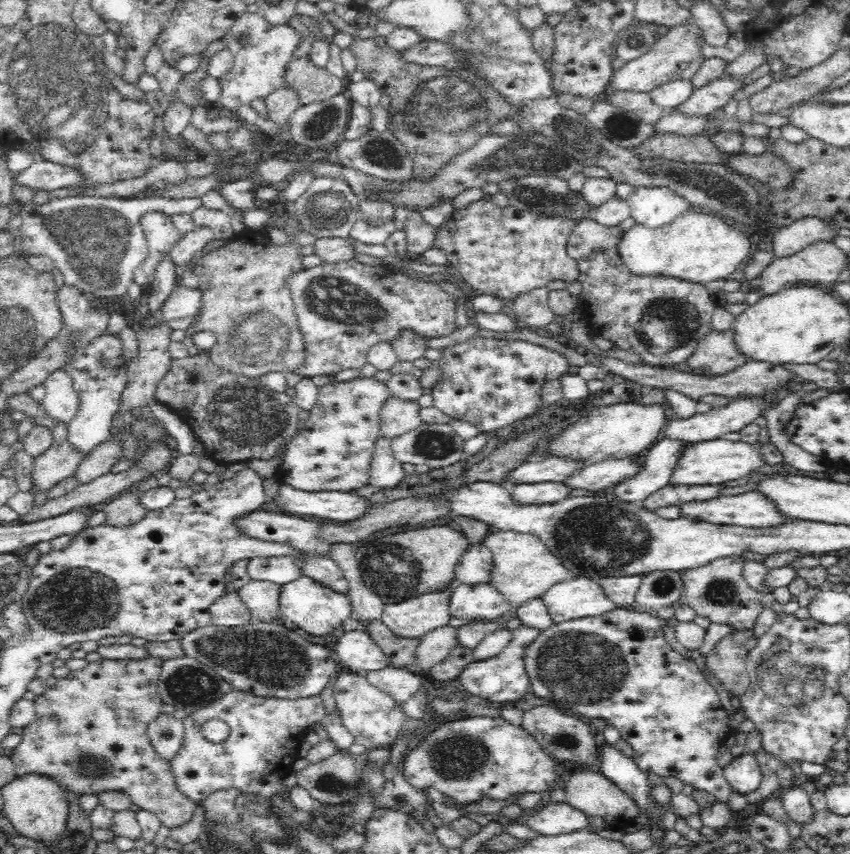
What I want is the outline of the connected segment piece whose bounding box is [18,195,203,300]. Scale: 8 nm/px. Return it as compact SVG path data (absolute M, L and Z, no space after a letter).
M72 196L51 199L46 204L25 204L18 213L22 217L20 237L22 246L30 255L48 256L54 260L58 269L65 277L65 284L77 288L83 294L93 299L103 299L105 296L126 299L126 293L134 288L134 271L147 256L146 236L143 236L142 217L148 212L162 212L168 217L175 214L192 215L194 210L203 206L201 198L186 198L168 200L161 197L120 198Z

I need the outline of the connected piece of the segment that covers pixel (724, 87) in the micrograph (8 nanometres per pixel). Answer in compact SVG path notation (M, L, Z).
M722 75L718 80L696 89L690 98L676 106L672 111L692 116L707 116L732 99L736 92L740 92L744 85L744 77L728 77Z

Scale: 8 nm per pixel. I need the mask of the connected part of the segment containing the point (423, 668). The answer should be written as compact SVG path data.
M446 625L428 632L421 637L421 644L416 651L416 666L412 669L421 675L428 672L439 664L454 645L458 644L456 628Z

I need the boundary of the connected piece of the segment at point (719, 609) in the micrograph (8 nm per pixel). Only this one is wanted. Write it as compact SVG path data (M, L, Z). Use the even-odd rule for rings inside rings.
M724 557L695 569L679 571L687 605L698 616L706 616L714 624L730 624L736 631L752 629L758 614L762 612L762 595L746 582L742 574L742 562L742 558Z

